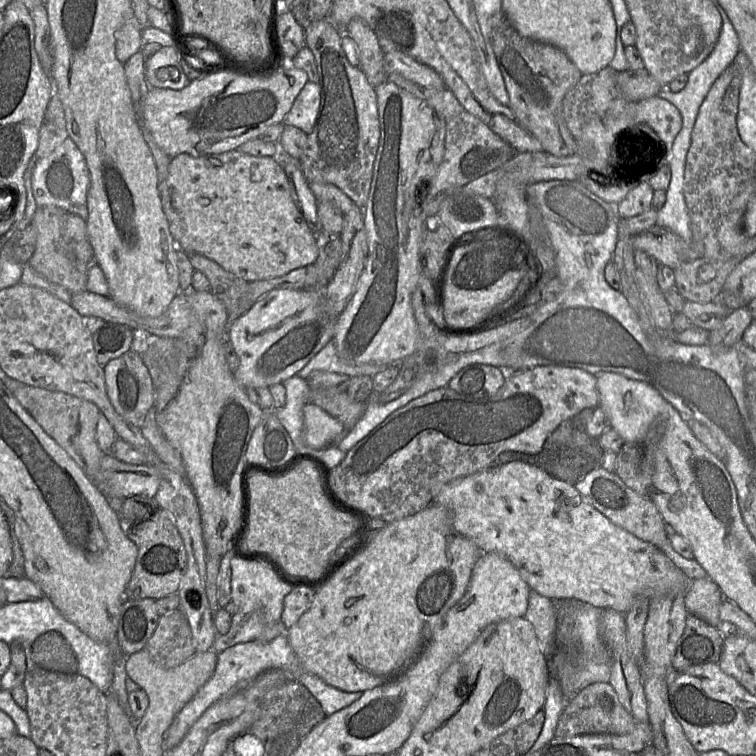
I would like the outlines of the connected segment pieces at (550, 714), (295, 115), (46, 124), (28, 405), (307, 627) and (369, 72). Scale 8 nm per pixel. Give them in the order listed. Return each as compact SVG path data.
M556 678L552 685L548 685L546 701L543 707L545 719L541 732L529 751L537 751L555 738L558 719L565 707L566 699L560 689L560 681Z
M308 81L285 116L283 124L294 126L306 134L312 131L320 108L320 87Z
M54 93L45 111L34 157L36 159L46 157L68 137L64 108L57 93Z
M22 385L13 392L14 397L30 416L80 467L92 481L105 455L96 442L96 426L100 415L98 407L85 399L64 392Z
M432 503L414 515L387 523L386 527L370 537L365 547L348 564L316 592L308 610L290 629L286 630L288 641L299 658L302 668L316 675L326 684L345 692L364 692L401 677L416 662L426 644L431 640L434 631L440 628L447 611L462 598L469 584L473 567L483 554L471 539L454 529L452 514L446 507L439 504Z
M353 18L345 28L343 35L350 36L359 49L359 67L368 82L376 87L387 80L384 68L385 53L369 25L360 18Z

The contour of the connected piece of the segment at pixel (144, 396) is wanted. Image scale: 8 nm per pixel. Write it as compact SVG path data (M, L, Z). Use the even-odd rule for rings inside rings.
M131 350L103 368L107 395L115 411L129 424L141 428L148 411L155 407L155 388L141 355Z

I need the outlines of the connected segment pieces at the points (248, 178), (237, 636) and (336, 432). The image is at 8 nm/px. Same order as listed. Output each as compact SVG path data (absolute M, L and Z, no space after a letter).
M231 150L220 154L194 157L188 153L181 153L171 159L166 179L160 183L160 199L163 211L169 222L170 231L179 249L188 254L198 253L218 263L223 269L247 282L264 280L284 276L292 270L313 264L319 254L315 232L297 207L292 194L288 178L280 164L279 158L269 156L252 156Z
M232 556L230 565L231 600L237 606L237 611L231 616L232 620L229 632L225 635L218 635L214 641L211 650L216 654L221 653L234 645L256 640L265 624L280 621L283 611L283 600L285 596L292 591L292 588L280 581L270 566L263 561L246 561Z
M307 403L303 407L304 440L313 449L336 445L350 432L321 407Z

